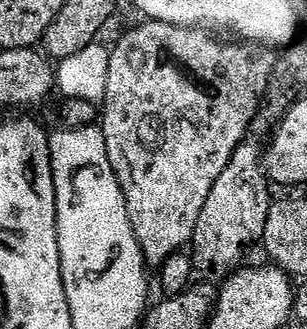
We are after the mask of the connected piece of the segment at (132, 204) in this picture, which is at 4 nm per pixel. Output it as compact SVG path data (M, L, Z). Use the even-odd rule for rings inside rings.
M142 21L139 27L134 27L118 44L113 44L110 52L110 68L108 69L108 85L104 98L104 110L100 115L100 130L106 138L108 155L114 166L116 177L122 186L126 198L126 208L134 226L138 243L142 247L142 255L151 268L161 268L166 259L173 254L181 252L191 242L200 213L204 210L204 203L212 192L212 187L220 178L220 173L227 168L233 154L242 141L244 141L253 118L261 108L269 82L272 81L274 66L279 56L270 51L269 46L253 41L230 41L225 43L222 39L213 39L209 30L200 27L181 27L175 23L159 23L157 21Z

